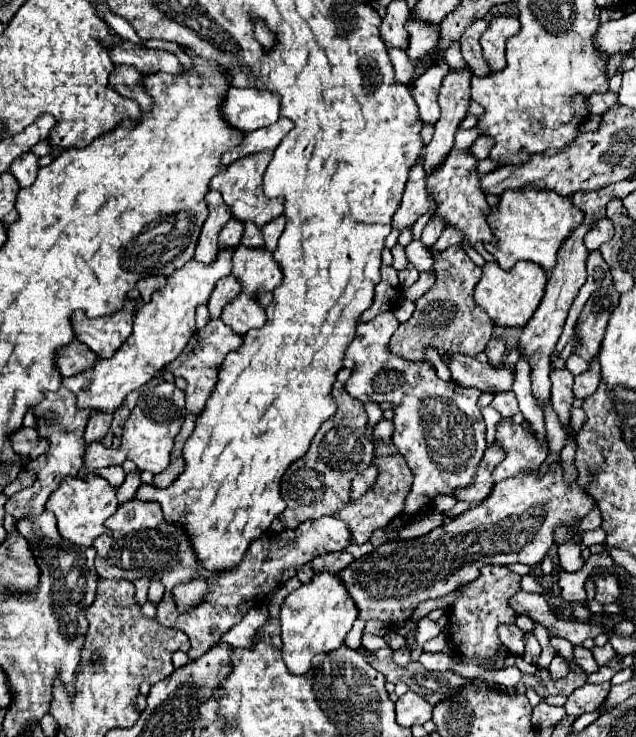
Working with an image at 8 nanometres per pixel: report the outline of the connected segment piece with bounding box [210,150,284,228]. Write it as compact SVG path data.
M264 150L264 152L256 152L256 154L250 154L246 158L240 158L236 162L232 162L230 166L226 166L224 172L218 172L210 186L212 190L218 190L224 198L224 202L230 206L232 214L236 218L240 218L240 222L256 222L256 226L266 226L270 222L270 218L278 218L282 212L284 212L284 200L282 198L266 198L264 196L264 190L262 190L262 176L266 172L266 166L270 164L272 160L272 150Z

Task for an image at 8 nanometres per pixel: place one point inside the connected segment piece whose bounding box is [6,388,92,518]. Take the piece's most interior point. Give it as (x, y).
(58, 420)

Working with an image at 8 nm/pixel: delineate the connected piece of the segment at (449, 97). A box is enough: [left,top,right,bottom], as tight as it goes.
[424,68,474,172]

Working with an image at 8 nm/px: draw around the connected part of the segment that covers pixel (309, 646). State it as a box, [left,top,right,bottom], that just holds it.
[280,570,358,674]

